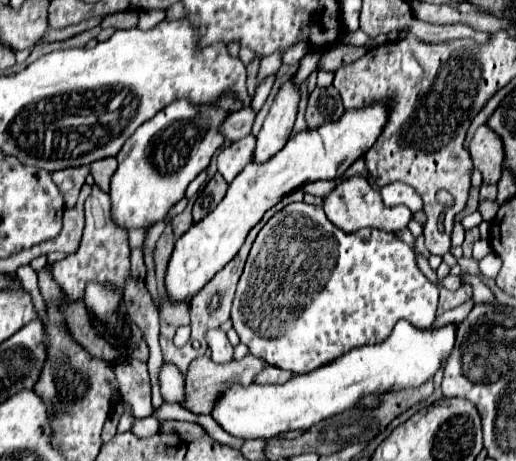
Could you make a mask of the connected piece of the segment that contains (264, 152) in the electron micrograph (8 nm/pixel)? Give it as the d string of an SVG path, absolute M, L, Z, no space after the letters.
M286 81L280 87L270 107L270 113L264 121L262 131L258 133L256 151L254 151L256 163L268 161L286 145L286 141L290 139L294 121L296 121L298 103L300 103L300 87L294 85L294 81Z

